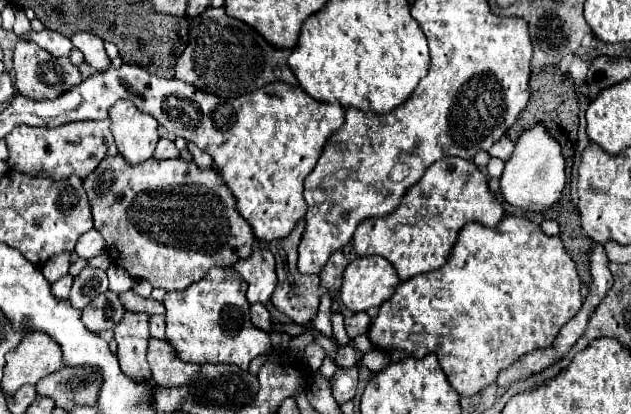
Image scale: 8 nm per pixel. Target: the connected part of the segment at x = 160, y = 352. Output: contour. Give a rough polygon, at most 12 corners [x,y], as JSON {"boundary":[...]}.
{"boundary":[[151,339],[147,361],[165,387],[191,383],[199,365],[183,363],[167,341]]}

